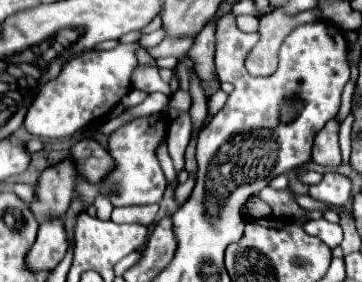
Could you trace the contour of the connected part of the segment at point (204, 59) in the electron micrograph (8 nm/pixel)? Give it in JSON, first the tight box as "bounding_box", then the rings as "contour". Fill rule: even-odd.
{"bounding_box":[188,22,220,84],"contour":[[[212,22],[202,28],[202,32],[196,36],[194,46],[188,52],[188,58],[194,62],[194,68],[200,80],[220,84],[214,68],[214,30],[216,30],[216,24]]]}

